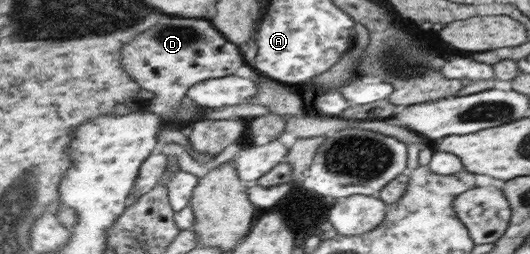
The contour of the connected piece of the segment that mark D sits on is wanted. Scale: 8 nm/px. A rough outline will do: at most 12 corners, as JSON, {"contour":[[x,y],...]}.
{"contour":[[163,16],[119,63],[186,133],[188,88],[245,62],[210,21]]}

